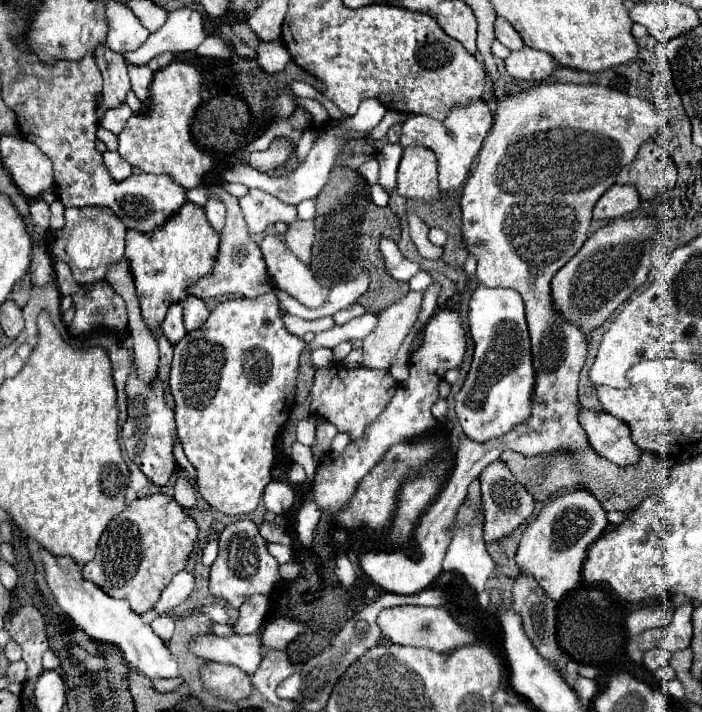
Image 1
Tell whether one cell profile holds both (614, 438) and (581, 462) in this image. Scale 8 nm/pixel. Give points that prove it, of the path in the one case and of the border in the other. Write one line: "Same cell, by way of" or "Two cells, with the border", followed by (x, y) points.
Two cells, with the border (591, 448), (594, 448), (594, 451), (600, 457), (623, 468), (639, 463), (643, 452)

